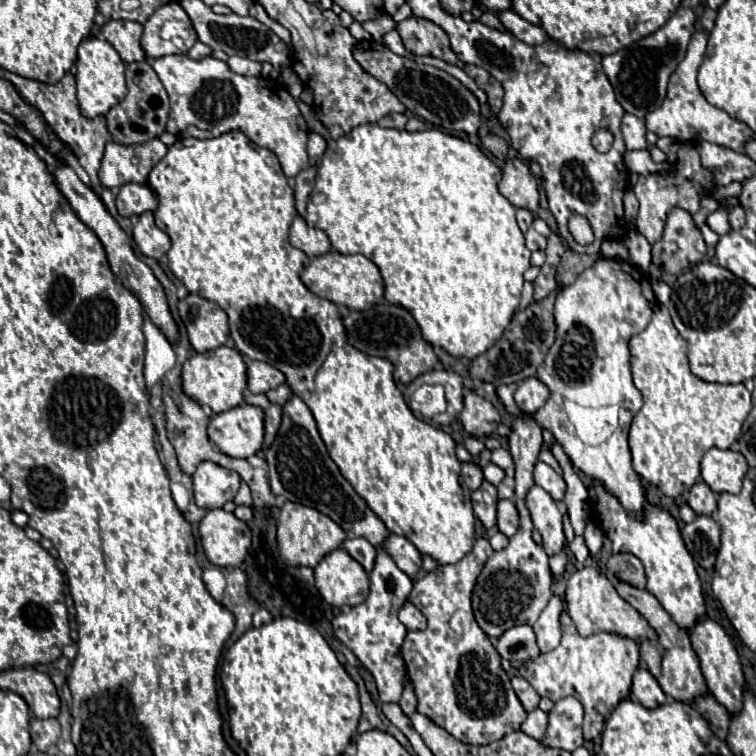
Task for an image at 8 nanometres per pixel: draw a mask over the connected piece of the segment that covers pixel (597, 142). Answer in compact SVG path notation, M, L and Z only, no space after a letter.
M598 130L598 132L594 134L594 138L592 138L592 144L594 144L594 148L596 148L598 152L608 152L610 146L612 146L612 136L610 136L610 132Z

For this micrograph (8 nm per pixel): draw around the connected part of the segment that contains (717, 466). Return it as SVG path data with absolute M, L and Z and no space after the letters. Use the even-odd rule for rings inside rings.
M710 448L702 458L702 478L718 494L740 492L746 472L746 458L734 450Z

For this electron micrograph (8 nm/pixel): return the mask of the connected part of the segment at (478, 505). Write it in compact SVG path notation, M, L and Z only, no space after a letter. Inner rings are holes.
M490 484L490 490L478 488L472 492L472 504L474 504L474 514L478 520L484 524L484 528L492 528L496 524L496 488Z

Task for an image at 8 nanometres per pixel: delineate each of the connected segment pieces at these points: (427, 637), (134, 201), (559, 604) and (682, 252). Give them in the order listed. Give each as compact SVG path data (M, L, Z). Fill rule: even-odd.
M476 538L470 554L466 554L460 562L438 566L436 570L424 574L414 582L408 600L428 618L428 628L424 632L408 632L402 644L402 654L408 664L408 672L410 678L414 680L418 696L418 712L430 716L430 720L434 720L438 726L442 726L460 742L474 746L496 742L506 734L520 730L522 722L526 720L526 710L518 700L518 696L514 694L508 674L500 666L498 652L490 644L488 636L480 630L472 614L472 588L476 584L476 578L484 562L492 552L494 550L490 548L490 542L486 538Z
M130 182L120 188L120 192L116 196L116 206L122 216L132 218L132 216L140 216L148 210L154 210L158 206L158 200L148 184Z
M552 596L548 606L542 610L540 618L532 626L540 652L554 650L560 644L560 614L562 614L562 610L564 610L564 602L558 596Z
M674 208L666 220L664 236L652 246L652 262L668 274L698 264L706 254L706 242L692 220L692 214Z

